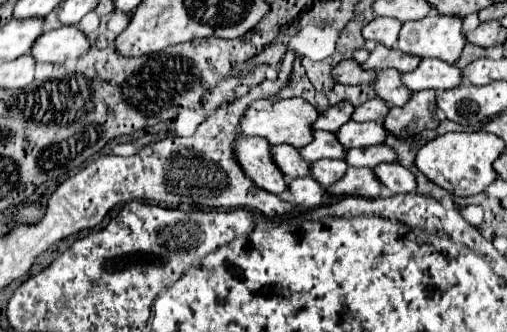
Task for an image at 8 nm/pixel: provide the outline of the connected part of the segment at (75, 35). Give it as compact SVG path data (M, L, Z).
M58 27L40 35L30 49L36 63L64 63L66 59L78 59L88 49L88 39L82 31L72 27Z

